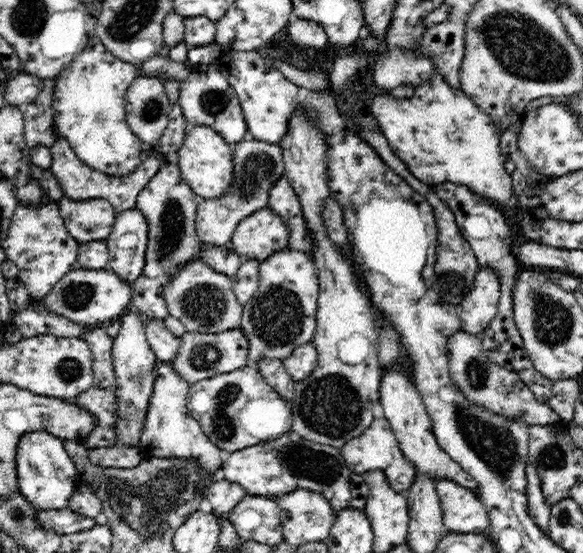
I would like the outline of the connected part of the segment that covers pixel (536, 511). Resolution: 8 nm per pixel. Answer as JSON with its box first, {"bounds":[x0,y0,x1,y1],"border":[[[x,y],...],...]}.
{"bounds":[525,462,552,534],"border":[[[527,462],[525,472],[527,475],[526,496],[528,496],[529,515],[539,525],[542,532],[547,534],[550,515],[552,515],[551,506],[546,504],[536,466]]]}

